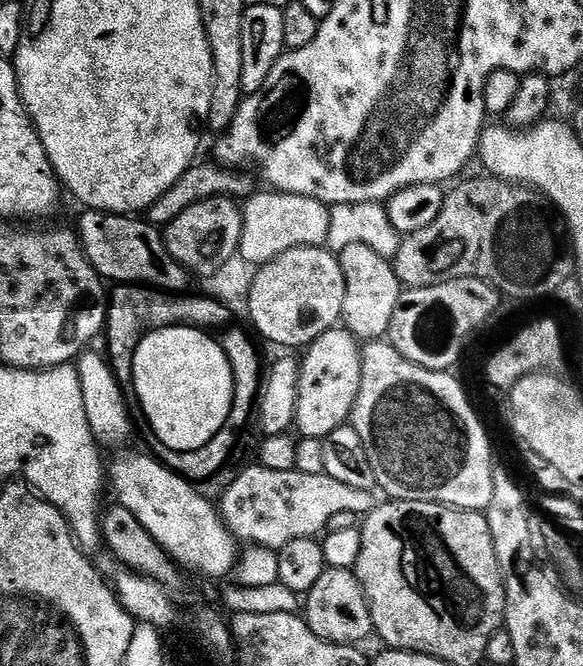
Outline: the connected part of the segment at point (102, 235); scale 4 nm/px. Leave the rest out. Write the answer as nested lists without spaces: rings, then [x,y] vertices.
[[[95,210],[83,214],[78,227],[80,247],[92,263],[92,269],[105,281],[117,280],[115,283],[120,286],[151,286],[156,290],[187,286],[190,273],[170,254],[164,233],[157,225],[132,214]]]

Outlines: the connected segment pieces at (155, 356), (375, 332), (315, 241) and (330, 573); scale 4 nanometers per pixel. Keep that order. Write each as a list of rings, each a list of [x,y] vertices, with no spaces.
[[[196,326],[155,329],[140,337],[132,359],[135,399],[140,399],[140,408],[157,436],[155,439],[170,446],[174,452],[194,452],[206,446],[206,442],[222,430],[232,409],[232,398],[237,390],[236,382],[232,380],[232,367],[224,353],[223,343],[219,339],[211,340],[207,334]]]
[[[351,244],[339,249],[338,259],[346,282],[346,298],[342,302],[343,327],[361,342],[387,337],[390,318],[394,318],[394,310],[398,310],[402,291],[393,261],[365,244]]]
[[[257,191],[243,201],[242,238],[239,259],[251,266],[269,264],[278,254],[295,248],[318,248],[328,243],[330,230],[329,205],[314,198],[299,196],[293,192]]]
[[[325,567],[322,578],[318,578],[318,582],[314,582],[312,589],[307,592],[302,612],[310,630],[314,630],[318,638],[328,640],[331,644],[360,646],[374,632],[368,599],[359,578],[351,568]]]

